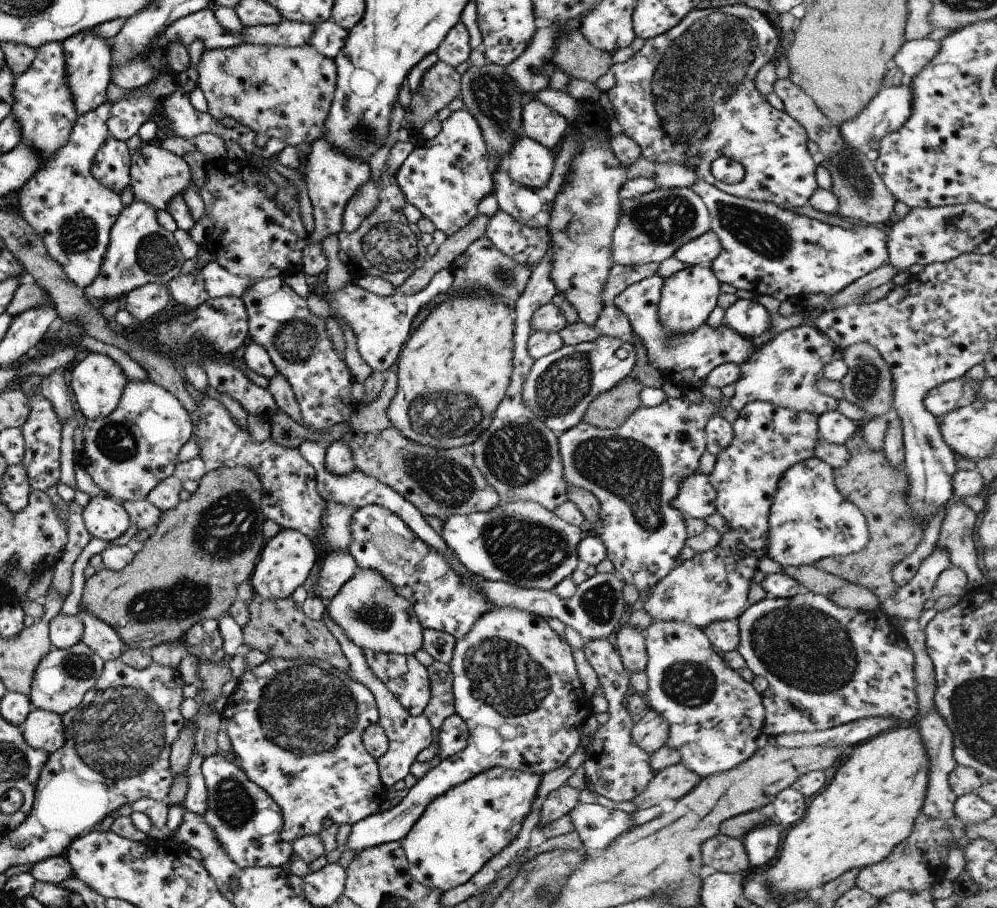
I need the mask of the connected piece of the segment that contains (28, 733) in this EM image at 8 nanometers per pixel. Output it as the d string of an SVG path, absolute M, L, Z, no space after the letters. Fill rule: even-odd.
M34 708L19 729L28 746L48 755L65 745L63 718L59 714Z

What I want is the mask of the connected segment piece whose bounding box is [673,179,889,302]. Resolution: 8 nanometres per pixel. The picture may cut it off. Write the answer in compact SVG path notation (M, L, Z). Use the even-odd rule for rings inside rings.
M703 179L696 180L690 189L696 191L696 194L700 196L703 203L708 207L708 212L711 216L711 230L704 233L702 236L687 242L684 246L681 246L673 256L680 260L680 262L689 264L690 267L692 265L702 264L702 262L706 262L706 264L710 264L710 262L712 262L711 269L714 271L714 274L716 274L716 278L719 278L721 283L727 282L730 286L734 286L734 288L737 288L740 291L746 290L748 292L752 292L755 296L764 294L772 295L781 302L784 300L790 300L790 296L802 297L804 294L818 294L819 292L826 294L828 297L832 297L835 294L838 294L841 290L844 290L850 283L856 282L860 277L866 276L869 272L872 272L889 262L887 234L874 227L874 225L858 223L858 228L856 228L854 232L851 232L850 230L846 230L839 226L822 223L820 220L812 219L805 215L798 215L798 213L790 210L789 207L781 207L773 202L752 200L751 198L742 198L728 194L727 192L717 189L716 186L708 184Z

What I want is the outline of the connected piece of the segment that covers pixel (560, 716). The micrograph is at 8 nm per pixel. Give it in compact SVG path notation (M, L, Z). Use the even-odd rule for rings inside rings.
M494 607L476 619L464 638L455 641L449 665L453 672L455 713L468 725L468 746L458 754L441 760L437 767L418 779L407 796L396 806L385 806L383 810L352 825L346 849L360 852L387 842L401 841L433 798L439 797L480 771L497 766L510 770L532 771L543 776L566 764L581 743L581 728L594 714L591 697L582 686L573 647L566 641L565 636L561 637L550 628L545 618L519 608Z

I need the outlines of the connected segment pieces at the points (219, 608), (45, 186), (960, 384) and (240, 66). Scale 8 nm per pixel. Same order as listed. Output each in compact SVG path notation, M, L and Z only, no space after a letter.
M217 466L199 480L197 489L191 494L187 501L180 501L173 509L168 509L161 513L161 520L158 521L156 529L145 540L143 548L135 552L134 558L128 562L122 570L113 571L102 568L85 580L83 595L80 609L90 611L92 615L101 621L107 622L125 642L128 648L139 648L145 652L149 652L153 646L167 642L178 642L182 640L183 634L198 621L206 619L216 619L229 614L230 605L236 600L236 588L242 582L250 581L251 574L255 569L255 564L259 559L260 553L266 544L266 538L263 535L263 524L267 519L263 513L261 499L263 498L263 486L259 476L248 466Z
M106 100L94 110L78 115L68 142L60 147L60 150L57 150L53 157L44 160L42 168L17 191L23 219L42 238L49 257L59 262L69 280L82 290L90 286L90 283L94 282L97 277L109 245L111 228L125 207L121 195L102 186L91 173L93 158L98 149L111 136L107 125L108 119L111 117L111 108L112 102Z
M965 378L950 379L948 382L933 388L927 392L925 405L927 409L936 416L942 416L946 412L958 408L960 398L969 392Z
M241 44L229 49L205 50L197 69L198 87L207 98L208 112L218 122L224 116L231 116L241 125L253 130L260 142L275 138L293 147L304 143L312 144L323 135L323 126L335 93L337 66L335 59L324 56L314 47Z

